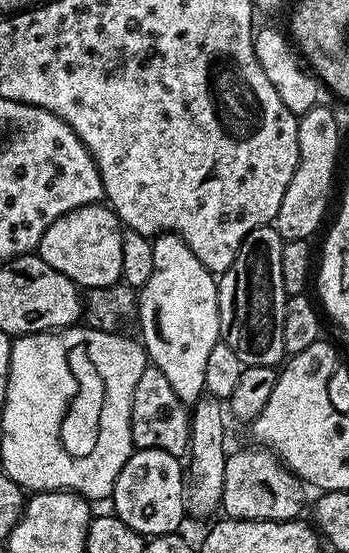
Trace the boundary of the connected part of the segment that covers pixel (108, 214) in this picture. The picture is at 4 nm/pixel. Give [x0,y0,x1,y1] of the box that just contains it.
[36,203,123,289]

